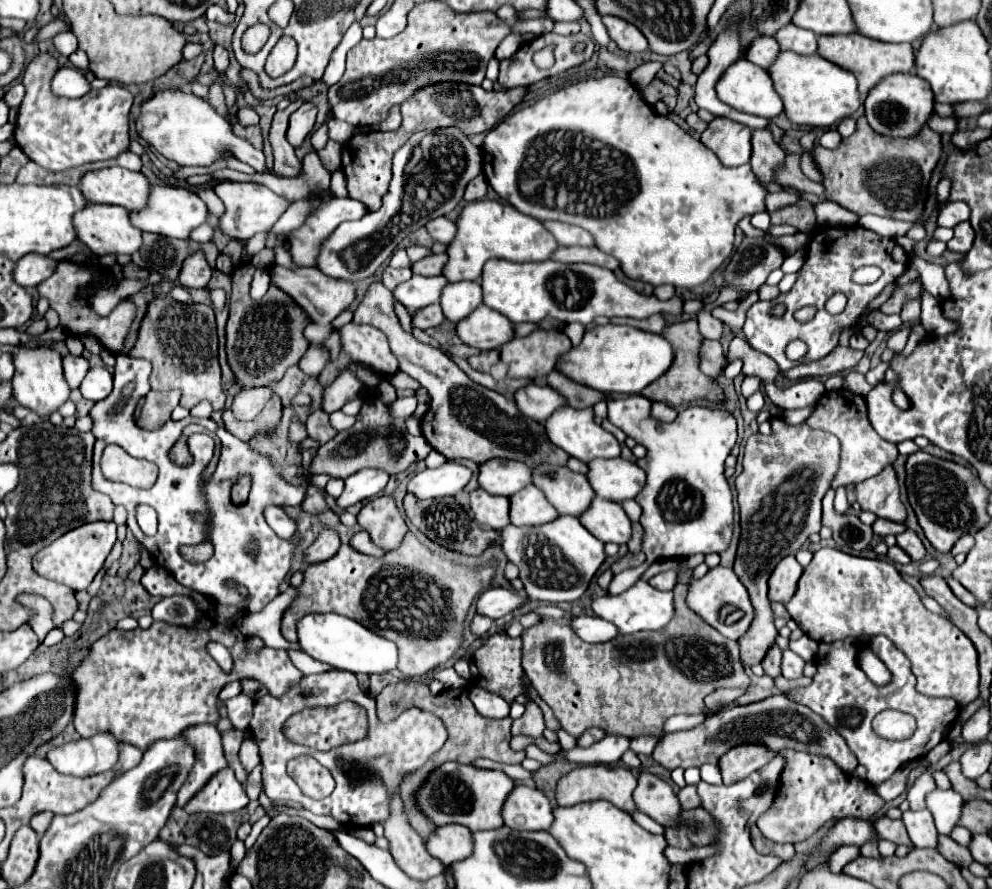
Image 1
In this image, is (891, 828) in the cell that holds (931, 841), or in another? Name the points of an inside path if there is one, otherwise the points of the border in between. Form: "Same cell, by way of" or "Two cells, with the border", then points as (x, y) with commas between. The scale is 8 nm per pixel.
Two cells, with the border (902, 819), (905, 823), (905, 828), (907, 828), (907, 832), (909, 833), (909, 838), (911, 838), (911, 842), (913, 842), (915, 847)

